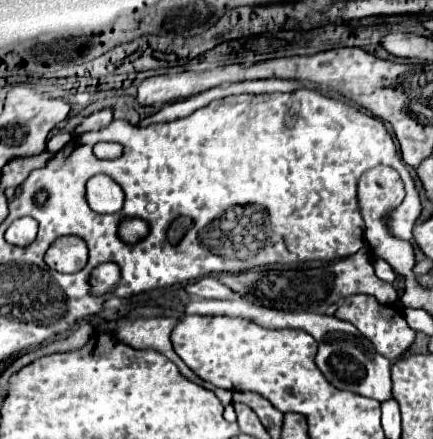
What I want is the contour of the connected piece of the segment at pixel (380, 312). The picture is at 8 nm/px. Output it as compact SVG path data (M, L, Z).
M354 295L354 297L346 297L338 311L336 311L336 317L342 319L342 321L348 321L352 323L374 347L380 355L388 357L390 361L398 361L408 349L410 345L414 343L414 337L416 337L416 331L408 329L408 323L404 321L404 317L400 315L400 311L396 307L384 307L380 305L374 297L368 297L368 295Z

